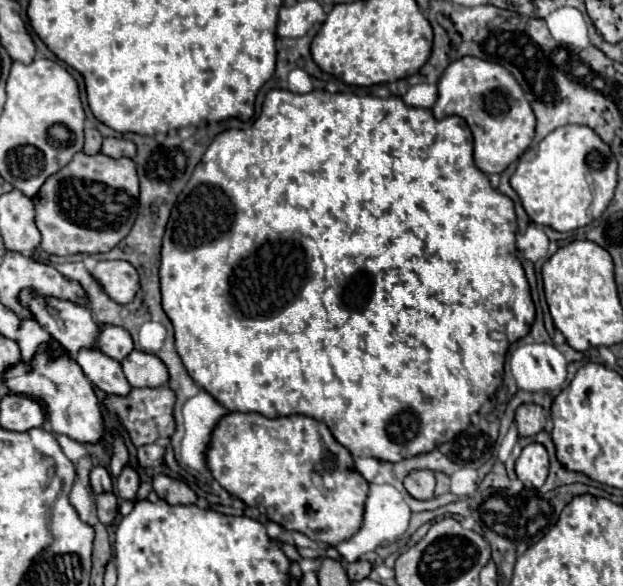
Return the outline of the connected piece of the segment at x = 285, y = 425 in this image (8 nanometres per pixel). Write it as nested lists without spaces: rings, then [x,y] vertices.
[[[230,412],[222,416],[212,430],[210,446],[206,450],[206,466],[226,492],[240,498],[246,506],[258,508],[262,516],[280,524],[282,528],[302,532],[314,542],[336,546],[354,536],[362,526],[368,482],[356,472],[352,454],[334,440],[322,422],[314,418],[266,418],[254,412]]]

